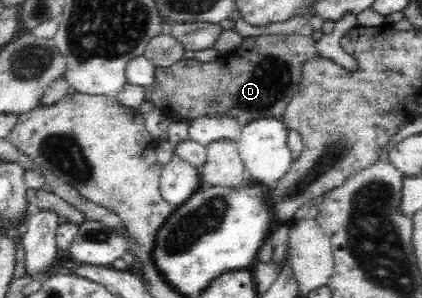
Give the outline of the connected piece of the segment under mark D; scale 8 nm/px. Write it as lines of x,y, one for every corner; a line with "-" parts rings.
249,36
243,38
239,49
227,56
223,70
219,74
219,62
201,63
195,59
178,60
170,67
156,67
156,77
151,86
144,87
144,100
160,108
172,120
182,118
191,121
209,114
228,114
234,116
241,127
245,127
251,120
262,119
265,116
279,119
291,96
301,82
302,64
318,55
316,42
312,36

